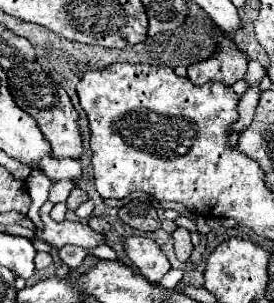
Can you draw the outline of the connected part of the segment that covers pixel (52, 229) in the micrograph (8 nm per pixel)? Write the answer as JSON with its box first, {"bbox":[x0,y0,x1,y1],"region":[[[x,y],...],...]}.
{"bbox":[35,202,105,250],"region":[[[45,202],[41,206],[39,214],[41,214],[43,228],[35,228],[35,240],[41,240],[41,242],[45,242],[45,244],[49,244],[49,246],[53,246],[57,250],[67,246],[67,244],[81,246],[81,248],[95,248],[105,240],[103,234],[93,232],[83,222],[69,222],[69,220],[55,222],[49,216],[51,208],[53,208],[51,202]]]}

